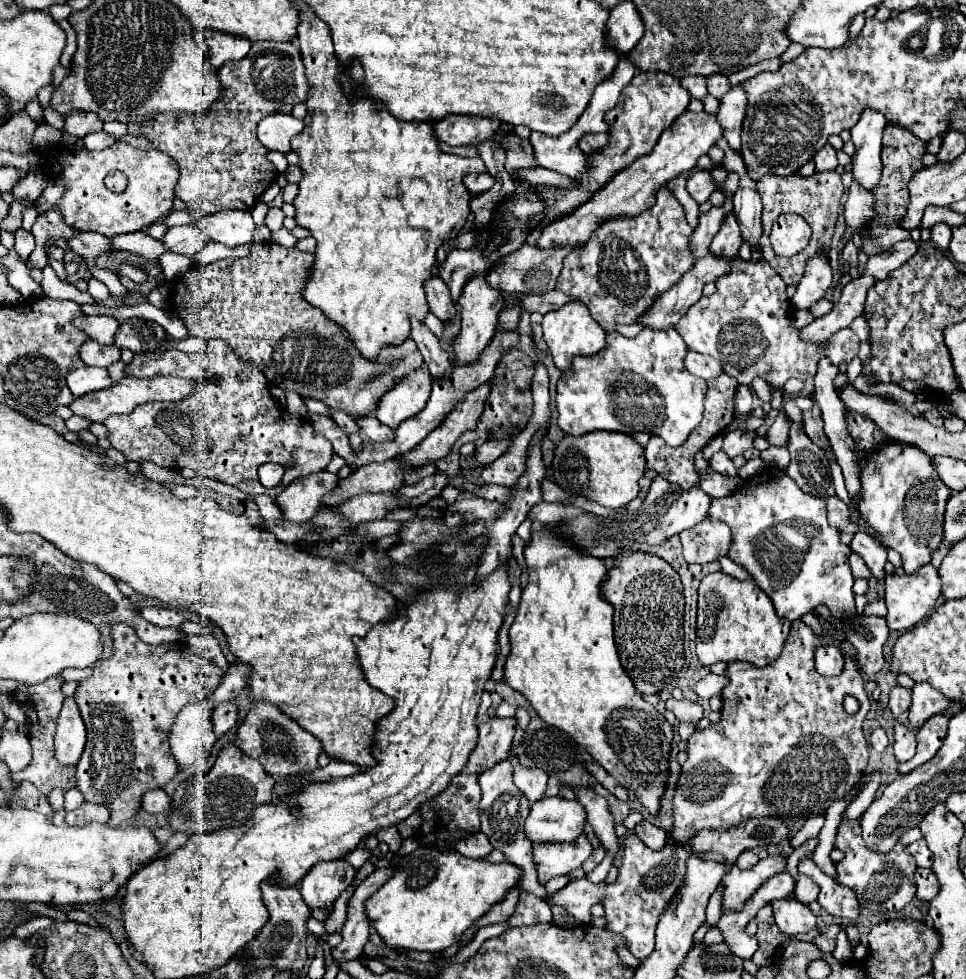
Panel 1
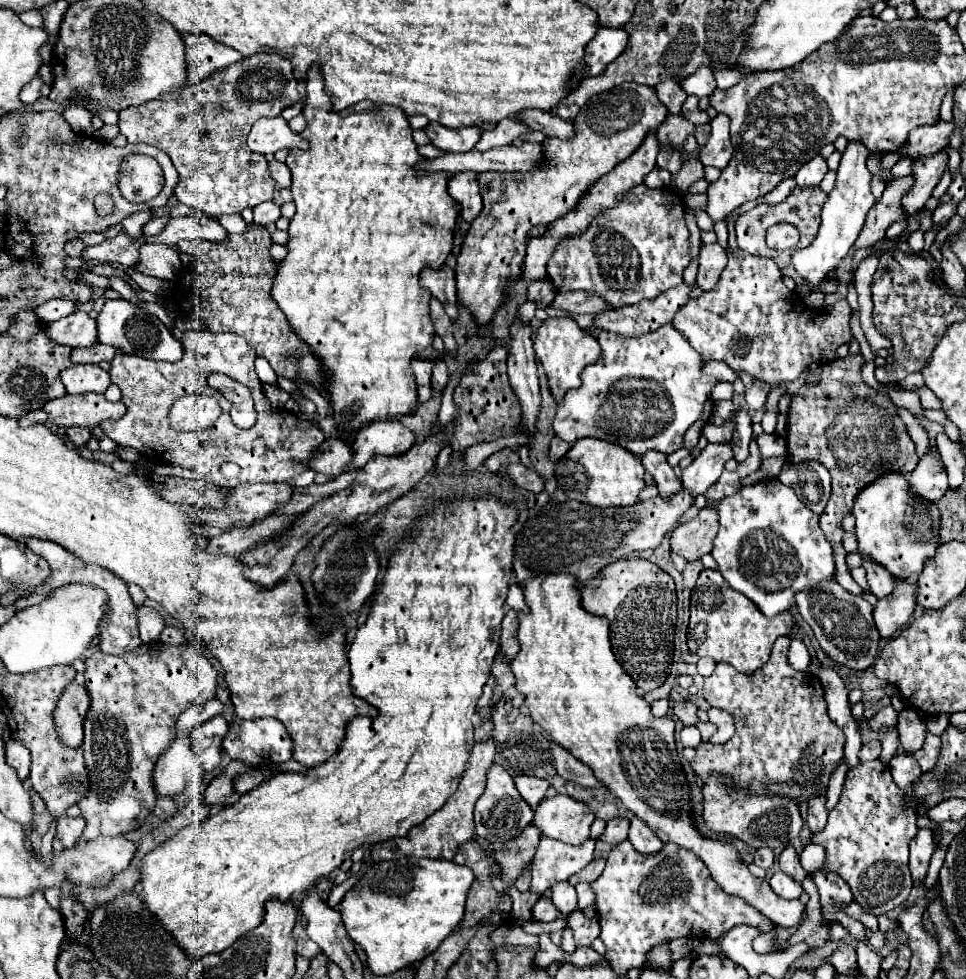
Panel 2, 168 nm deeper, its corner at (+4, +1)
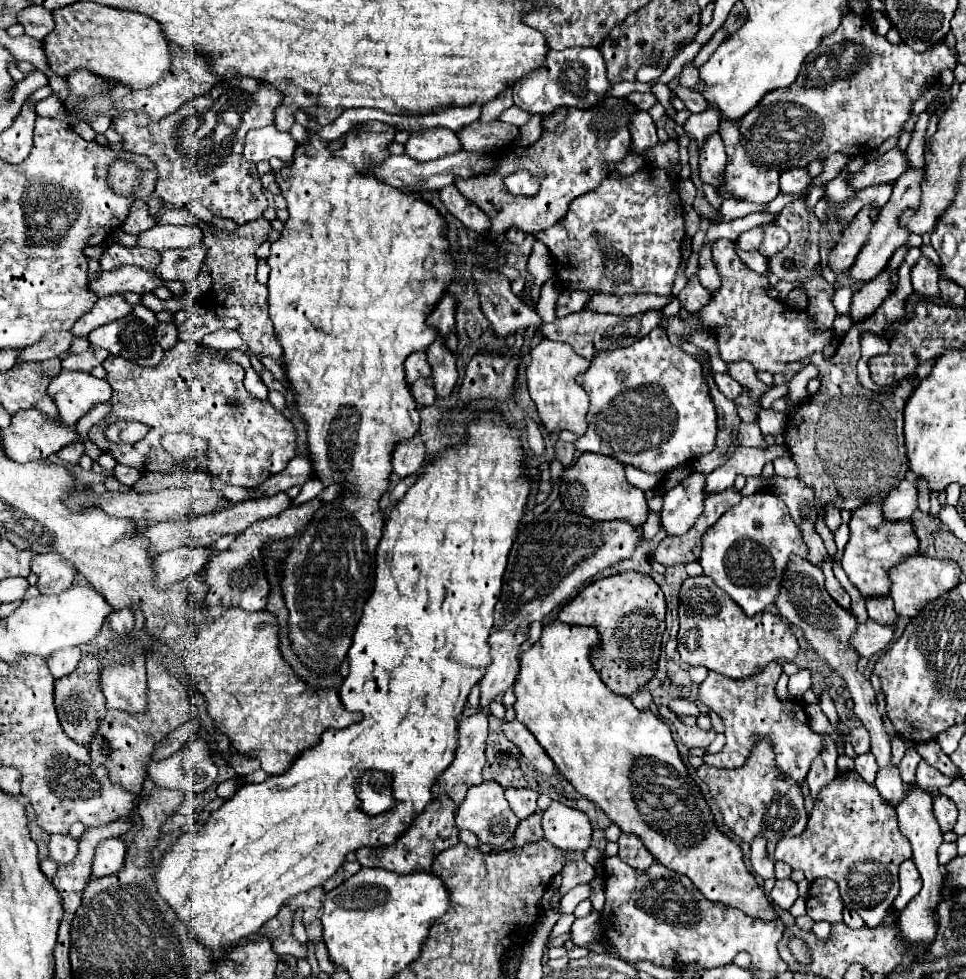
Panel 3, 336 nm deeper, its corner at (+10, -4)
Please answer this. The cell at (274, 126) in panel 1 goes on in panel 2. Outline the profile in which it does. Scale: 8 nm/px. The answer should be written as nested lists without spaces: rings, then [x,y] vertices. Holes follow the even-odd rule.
[[[263,118],[259,122],[255,122],[255,126],[249,132],[247,144],[253,152],[259,154],[275,154],[277,150],[291,150],[291,148],[299,148],[299,150],[307,150],[307,140],[293,132],[287,126],[287,120],[279,118]]]

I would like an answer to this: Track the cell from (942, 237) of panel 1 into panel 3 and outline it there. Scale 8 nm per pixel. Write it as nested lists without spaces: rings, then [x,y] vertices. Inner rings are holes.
[[[921,257],[917,265],[911,269],[911,283],[913,283],[915,293],[929,299],[939,297],[937,281],[939,281],[939,267],[933,265],[927,257]]]

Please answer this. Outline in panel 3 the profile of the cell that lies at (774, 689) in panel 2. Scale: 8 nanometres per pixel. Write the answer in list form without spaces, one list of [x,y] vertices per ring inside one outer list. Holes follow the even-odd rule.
[[[769,663],[765,671],[749,679],[729,679],[719,673],[709,673],[707,679],[699,685],[699,701],[715,711],[725,723],[725,747],[715,755],[703,755],[703,763],[711,767],[739,769],[747,763],[749,753],[757,739],[765,739],[775,745],[775,763],[777,769],[801,785],[809,773],[809,767],[817,755],[823,751],[823,737],[809,729],[809,717],[801,701],[781,701],[777,697],[775,685],[781,675],[779,663]]]

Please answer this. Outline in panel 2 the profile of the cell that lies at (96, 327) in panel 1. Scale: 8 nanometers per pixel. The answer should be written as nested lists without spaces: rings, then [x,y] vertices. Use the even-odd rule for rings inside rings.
[[[73,312],[57,322],[41,324],[47,338],[53,338],[53,342],[69,346],[69,348],[83,348],[97,342],[97,324],[93,318],[89,318],[87,312]]]

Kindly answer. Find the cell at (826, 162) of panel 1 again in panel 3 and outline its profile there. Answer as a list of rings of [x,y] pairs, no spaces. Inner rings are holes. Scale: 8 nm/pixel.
[[[795,167],[781,173],[781,191],[783,193],[801,193],[811,185],[813,177],[807,167]]]

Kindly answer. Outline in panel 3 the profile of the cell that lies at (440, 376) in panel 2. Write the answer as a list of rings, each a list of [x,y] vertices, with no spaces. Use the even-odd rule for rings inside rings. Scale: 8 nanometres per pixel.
[[[431,377],[417,379],[417,381],[411,385],[411,393],[413,393],[413,397],[415,397],[415,401],[417,401],[419,405],[433,405],[435,399],[437,399]]]

